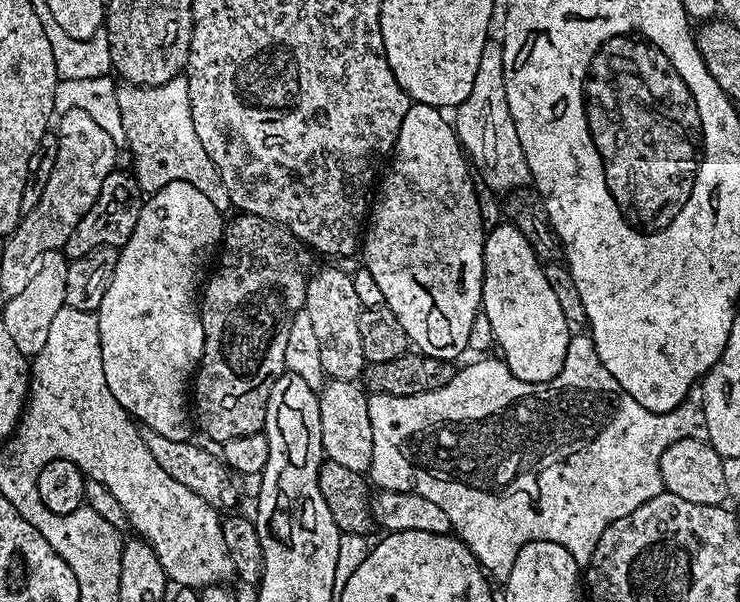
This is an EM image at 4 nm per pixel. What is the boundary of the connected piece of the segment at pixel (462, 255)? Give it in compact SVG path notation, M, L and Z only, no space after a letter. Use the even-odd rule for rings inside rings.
M415 102L409 103L406 110L406 118L402 118L402 126L398 130L398 138L394 149L394 159L391 161L392 169L388 173L383 173L382 188L384 193L380 196L380 201L375 201L370 212L370 219L366 224L366 231L362 236L362 253L364 252L363 267L374 274L374 282L378 282L378 287L382 289L382 298L385 305L402 322L402 330L406 330L409 341L416 344L421 353L426 356L433 356L439 360L455 361L455 356L460 356L468 348L468 343L472 340L472 327L476 324L476 316L482 312L482 286L484 285L484 238L486 227L484 228L484 216L480 213L480 200L476 197L476 188L472 185L473 173L470 171L470 161L463 148L460 147L460 139L456 137L456 129L450 123L441 109L434 106L426 106Z

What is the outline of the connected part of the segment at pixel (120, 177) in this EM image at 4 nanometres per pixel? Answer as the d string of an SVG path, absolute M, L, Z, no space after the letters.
M112 171L106 178L106 182L102 182L102 190L98 190L98 198L94 202L94 206L90 206L90 210L86 210L82 222L78 222L78 226L74 226L74 234L70 234L70 238L64 243L62 251L69 261L82 258L99 248L119 250L123 248L134 232L146 196L141 192L140 183L137 182L131 171L120 171Z

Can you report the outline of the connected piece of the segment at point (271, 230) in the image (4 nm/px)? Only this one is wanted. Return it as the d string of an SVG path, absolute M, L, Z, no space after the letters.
M236 214L223 225L222 251L218 256L221 268L207 277L199 299L204 353L194 377L194 420L199 431L212 439L223 442L263 429L270 390L274 390L274 382L286 371L286 337L290 335L290 322L306 302L308 276L296 265L296 252L305 248L289 228L266 218Z

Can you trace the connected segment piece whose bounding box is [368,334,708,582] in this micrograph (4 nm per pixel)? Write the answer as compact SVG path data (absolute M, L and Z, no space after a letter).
M573 335L570 347L566 354L566 362L562 370L552 380L544 384L534 382L522 382L508 369L503 359L476 360L468 364L464 369L453 375L452 381L438 390L430 390L426 394L414 394L413 396L395 396L394 394L371 394L368 398L368 409L370 410L370 428L374 430L374 454L372 455L372 466L370 477L377 485L377 489L385 492L413 492L422 494L422 498L430 502L438 502L446 514L451 531L459 539L468 545L470 551L476 556L480 567L493 581L503 582L510 578L510 570L514 570L514 558L518 558L518 550L535 540L549 540L558 542L570 550L574 562L586 566L592 560L594 550L598 546L598 538L618 518L626 518L638 506L650 502L659 492L664 491L662 474L660 473L660 459L662 454L674 442L679 440L702 440L705 439L708 427L704 417L703 407L699 403L685 402L679 404L669 412L651 412L642 406L642 402L634 402L622 386L618 386L618 378L602 366L602 358L598 358L598 350L594 346L591 335Z

